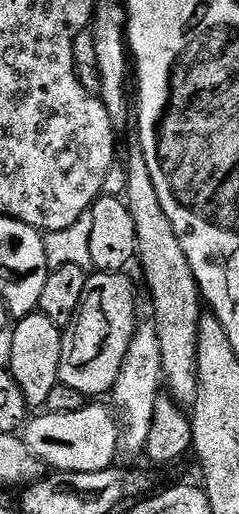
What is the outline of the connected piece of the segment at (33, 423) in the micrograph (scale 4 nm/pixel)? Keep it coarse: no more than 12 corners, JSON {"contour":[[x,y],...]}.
{"contour":[[109,405],[42,412],[24,427],[54,472],[100,472],[120,454]]}

